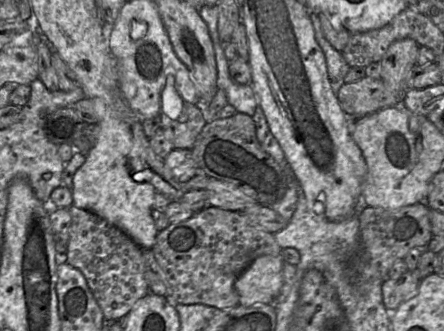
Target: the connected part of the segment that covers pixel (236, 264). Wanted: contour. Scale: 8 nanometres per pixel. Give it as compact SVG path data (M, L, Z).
M213 206L158 232L151 250L167 280L166 298L171 304L203 304L219 310L239 306L235 282L255 259L282 252L272 233L250 225L243 214Z

